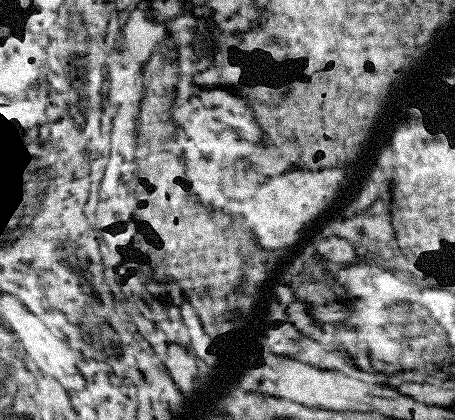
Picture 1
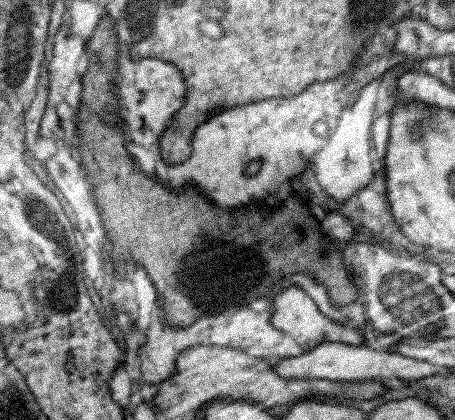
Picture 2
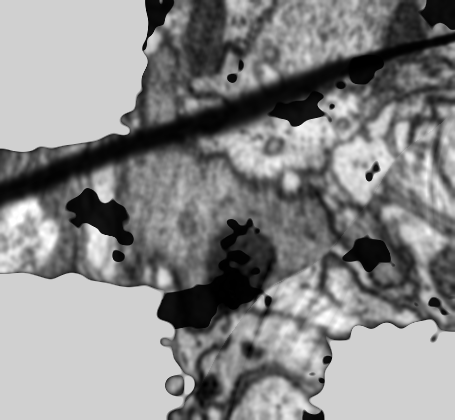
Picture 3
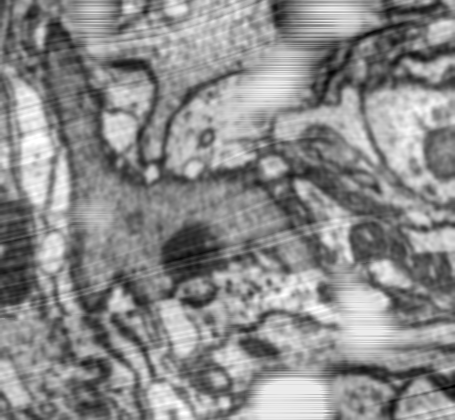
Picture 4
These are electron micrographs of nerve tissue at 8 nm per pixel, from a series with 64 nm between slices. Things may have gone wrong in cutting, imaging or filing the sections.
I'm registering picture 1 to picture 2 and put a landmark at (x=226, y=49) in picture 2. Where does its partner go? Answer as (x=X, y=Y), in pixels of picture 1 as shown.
(x=294, y=98)

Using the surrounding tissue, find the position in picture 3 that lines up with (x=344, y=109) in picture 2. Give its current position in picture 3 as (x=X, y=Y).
(x=366, y=109)

